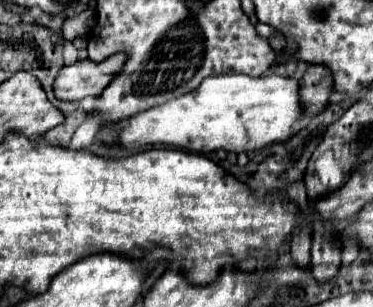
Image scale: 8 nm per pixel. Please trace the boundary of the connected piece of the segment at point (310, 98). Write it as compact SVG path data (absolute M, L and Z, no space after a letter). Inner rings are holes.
M322 64L310 66L302 78L302 100L306 102L306 110L310 110L310 118L328 106L330 94L334 94L334 74L330 68Z

